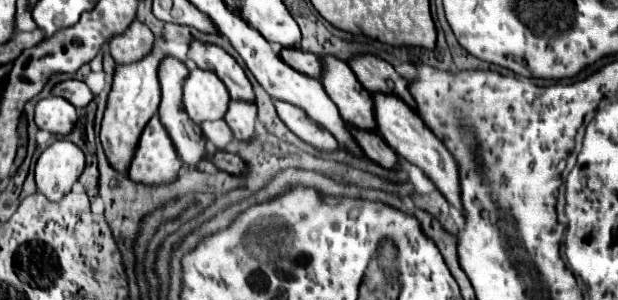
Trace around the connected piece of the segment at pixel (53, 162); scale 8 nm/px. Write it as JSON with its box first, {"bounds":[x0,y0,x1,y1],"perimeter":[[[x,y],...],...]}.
{"bounds":[36,139,86,201],"perimeter":[[[68,139],[52,143],[36,163],[36,185],[50,201],[60,201],[80,179],[86,159],[80,147]]]}

